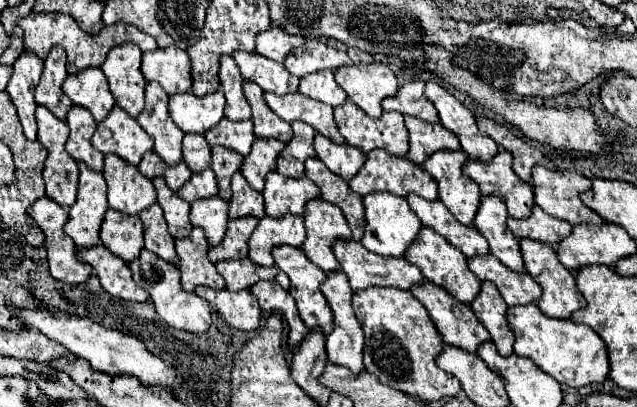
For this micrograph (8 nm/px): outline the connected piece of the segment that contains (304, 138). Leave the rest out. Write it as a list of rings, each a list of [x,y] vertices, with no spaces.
[[[292,122],[294,136],[286,144],[286,148],[280,152],[276,160],[276,172],[288,178],[302,178],[304,176],[304,162],[306,158],[316,156],[314,154],[314,136],[316,130],[304,122]]]

